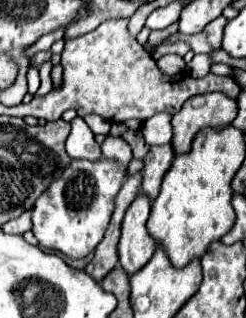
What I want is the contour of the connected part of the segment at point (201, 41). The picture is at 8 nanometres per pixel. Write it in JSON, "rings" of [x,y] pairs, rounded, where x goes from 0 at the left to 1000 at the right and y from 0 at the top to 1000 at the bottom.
{"rings":[[[886,50],[878,63],[862,63],[862,75],[837,75],[821,101],[780,110],[748,110],[720,101],[683,116],[667,138],[695,138],[711,129],[740,126],[740,132],[764,132],[797,170],[805,164],[862,164],[870,151],[894,151],[919,69],[927,63],[911,50]]]}

